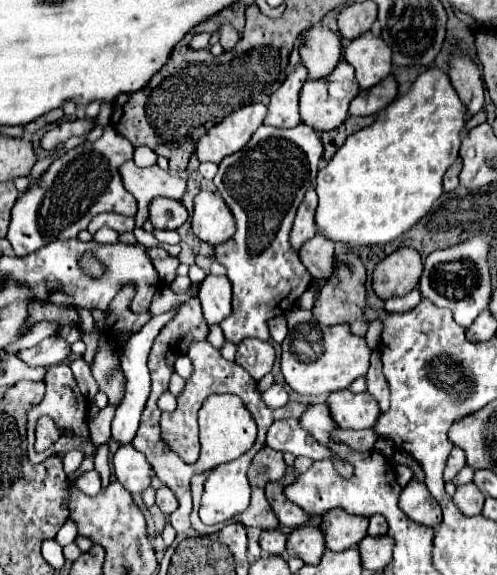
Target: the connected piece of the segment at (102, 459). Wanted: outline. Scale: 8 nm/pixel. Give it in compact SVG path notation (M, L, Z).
M108 444L98 446L98 452L96 452L96 458L94 458L94 464L96 464L98 472L102 474L102 486L106 488L106 486L108 486L108 480L110 480L110 468L108 468Z

